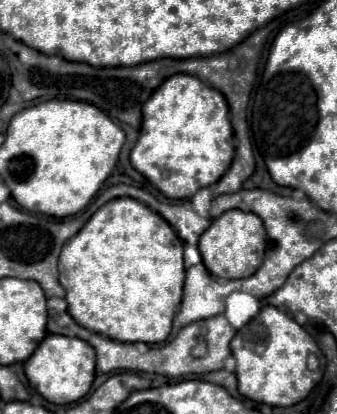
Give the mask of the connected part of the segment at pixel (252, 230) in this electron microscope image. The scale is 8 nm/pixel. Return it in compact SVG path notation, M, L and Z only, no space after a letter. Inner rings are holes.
M230 209L216 217L212 225L202 233L198 251L202 255L202 263L206 269L222 279L244 279L256 273L256 269L262 265L266 249L266 229L262 225L262 219L254 213L244 213L240 209Z

